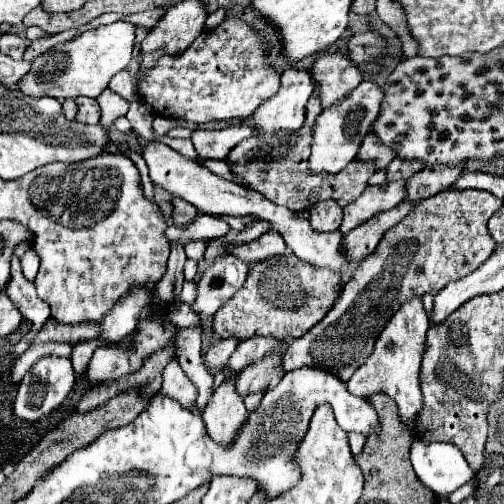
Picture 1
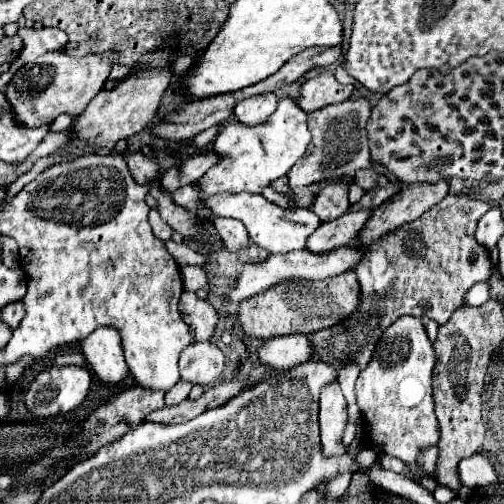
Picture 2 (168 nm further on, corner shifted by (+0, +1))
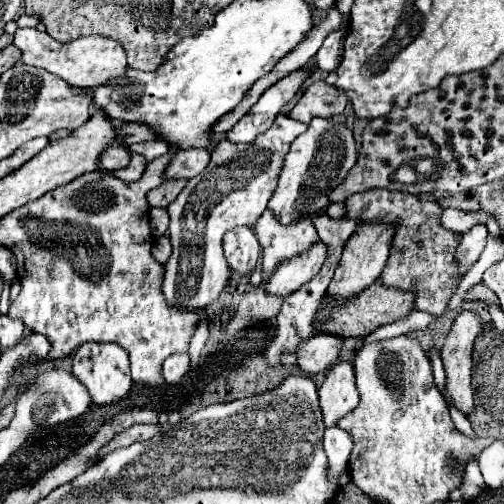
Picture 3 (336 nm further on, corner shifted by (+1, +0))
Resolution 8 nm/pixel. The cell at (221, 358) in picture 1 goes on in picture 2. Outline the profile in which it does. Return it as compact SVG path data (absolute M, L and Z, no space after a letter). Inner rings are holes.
M194 342L180 352L180 378L192 384L210 384L224 370L224 354L212 342Z

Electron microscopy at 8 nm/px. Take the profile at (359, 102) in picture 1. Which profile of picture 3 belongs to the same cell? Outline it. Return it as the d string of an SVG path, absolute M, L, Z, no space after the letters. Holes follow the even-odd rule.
M313 117L307 133L299 137L289 155L285 157L283 171L279 177L279 185L269 201L269 209L279 215L279 221L291 223L301 217L309 217L329 205L327 195L335 189L349 173L349 169L357 163L357 141L353 131L335 119Z

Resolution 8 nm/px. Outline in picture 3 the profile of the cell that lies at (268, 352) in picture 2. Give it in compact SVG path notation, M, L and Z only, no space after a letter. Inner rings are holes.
M315 333L315 335L303 339L293 355L297 359L297 367L303 373L317 375L337 361L339 349L341 349L341 339L339 337L325 335L325 333Z

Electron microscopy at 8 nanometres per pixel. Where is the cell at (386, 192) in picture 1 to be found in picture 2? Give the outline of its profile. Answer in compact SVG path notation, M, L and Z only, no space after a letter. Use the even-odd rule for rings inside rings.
M358 210L358 212L344 212L344 216L338 216L336 220L326 220L318 226L318 230L308 238L306 250L312 250L314 254L324 254L330 250L336 250L344 244L350 244L356 238L356 232L364 226L368 220L370 210Z

